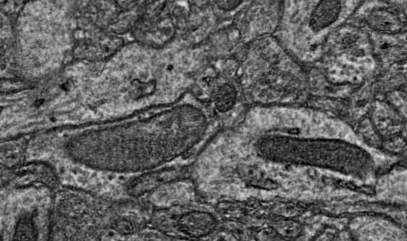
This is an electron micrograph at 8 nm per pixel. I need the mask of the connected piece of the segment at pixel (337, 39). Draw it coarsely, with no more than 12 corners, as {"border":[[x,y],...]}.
{"border":[[354,21],[328,34],[319,66],[330,83],[358,87],[378,58]]}

